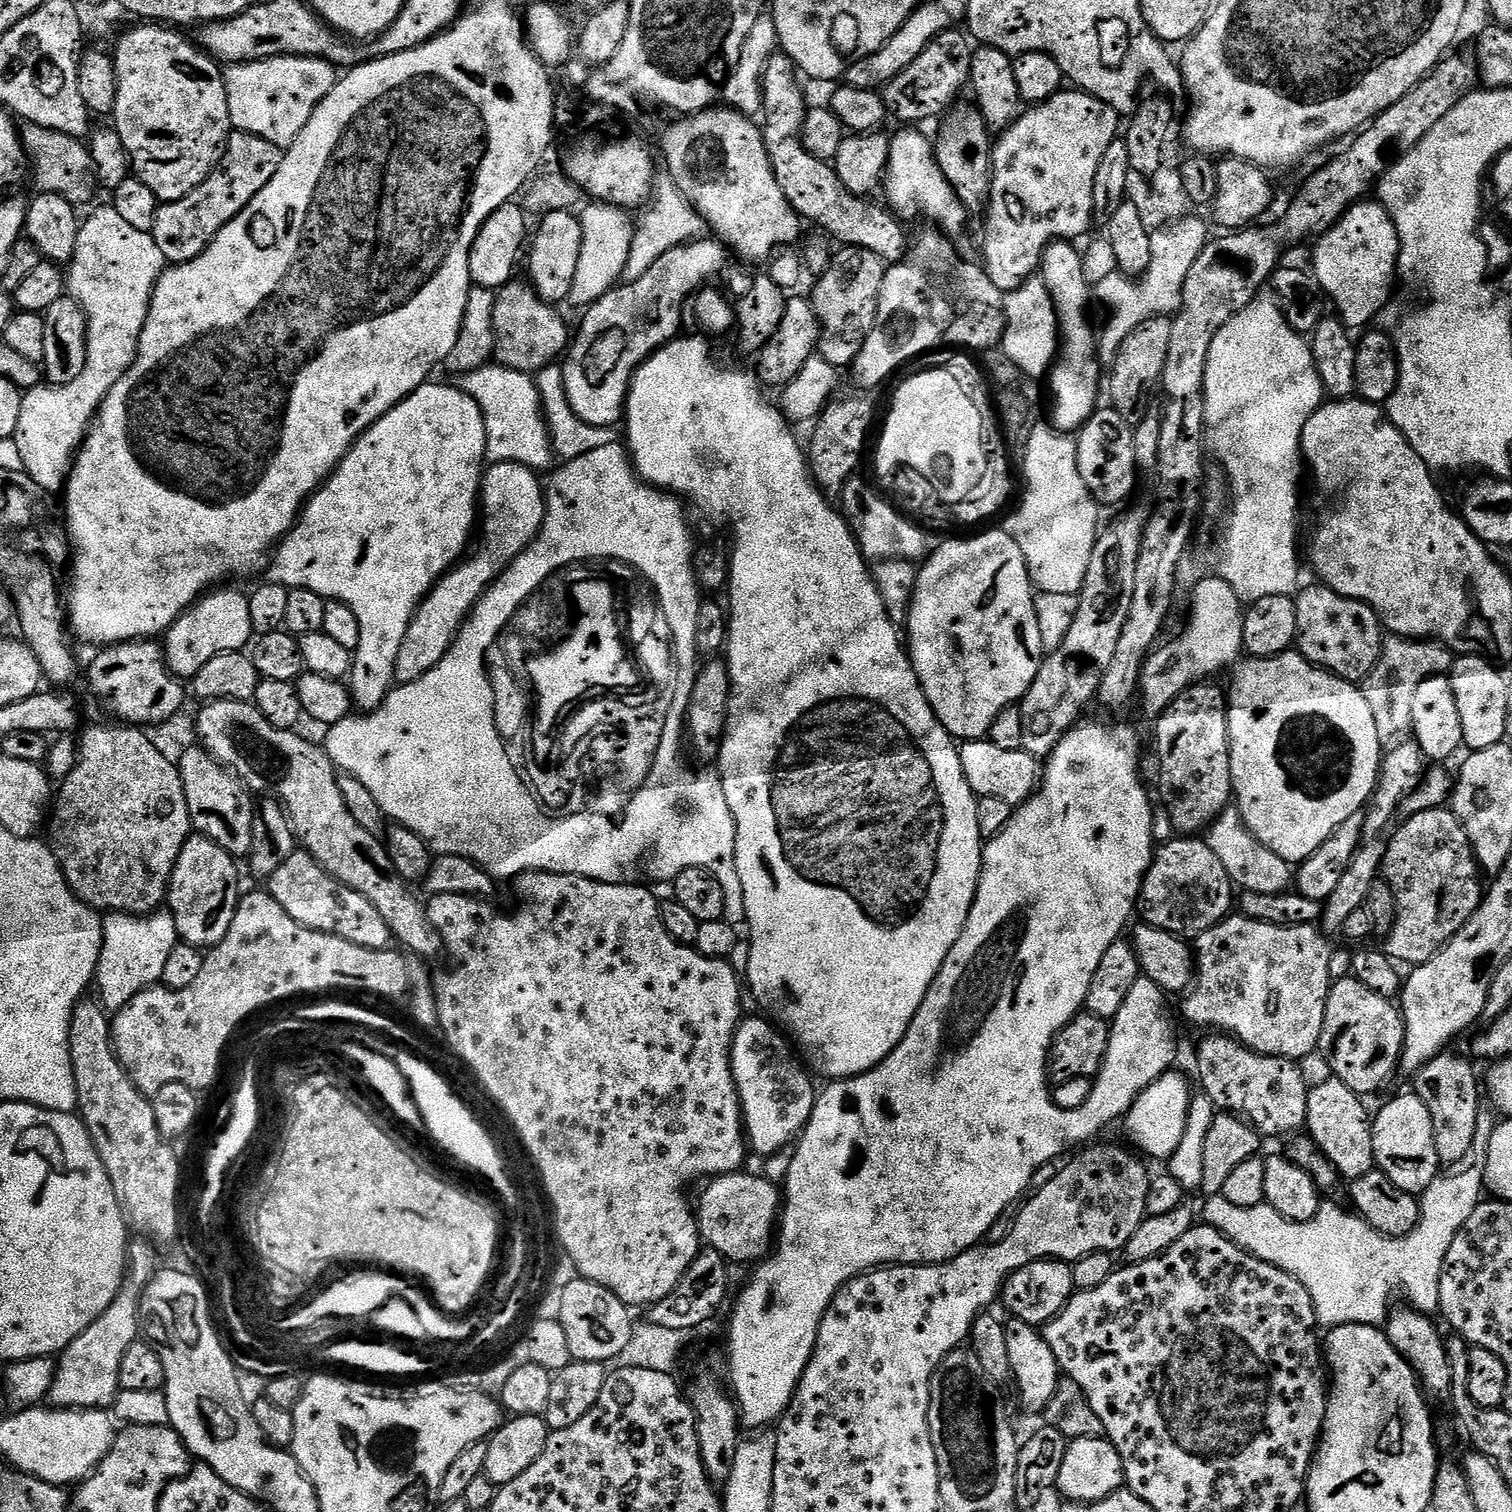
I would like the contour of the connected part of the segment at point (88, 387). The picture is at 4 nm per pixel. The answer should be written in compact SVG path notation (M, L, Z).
M111 206L93 207L87 217L83 217L78 246L74 246L74 254L66 268L66 292L71 299L80 303L84 311L86 325L86 362L82 366L82 374L78 378L66 381L65 384L41 382L30 394L22 395L22 414L18 414L18 430L14 439L22 454L22 466L30 478L45 493L56 492L68 483L68 473L76 459L76 453L96 415L106 394L130 370L134 358L138 354L138 342L142 334L142 326L146 322L146 314L150 310L152 292L160 275L164 273L166 261L162 250L158 250L158 242L154 242L151 232L134 230L118 215L118 210Z

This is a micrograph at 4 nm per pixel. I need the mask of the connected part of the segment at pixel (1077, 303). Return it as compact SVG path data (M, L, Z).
M1053 240L1049 244L1048 249L1044 252L1044 258L1040 262L1038 269L1038 276L1044 280L1046 290L1049 291L1049 294L1052 295L1053 305L1056 307L1056 314L1059 320L1059 339L1062 341L1062 351L1059 353L1058 359L1055 361L1054 367L1051 369L1050 377L1052 376L1052 420L1050 420L1051 427L1055 428L1058 432L1066 432L1069 434L1079 433L1080 429L1096 415L1098 411L1098 405L1101 403L1100 392L1102 396L1102 376L1100 380L1100 364L1096 361L1096 356L1098 357L1098 332L1095 328L1092 329L1092 324L1088 321L1088 303L1093 302L1094 300L1094 288L1093 285L1090 285L1086 282L1086 274L1082 270L1082 252L1081 249L1075 243L1066 241L1066 240Z

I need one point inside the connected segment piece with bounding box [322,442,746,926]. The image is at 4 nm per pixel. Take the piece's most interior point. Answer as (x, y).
(452, 755)

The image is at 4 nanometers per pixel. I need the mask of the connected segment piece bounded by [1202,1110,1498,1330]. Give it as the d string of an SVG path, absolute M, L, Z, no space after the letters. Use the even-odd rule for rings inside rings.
M1491 1111L1480 1113L1478 1130L1476 1131L1476 1146L1472 1149L1463 1166L1457 1167L1447 1176L1441 1174L1430 1182L1430 1186L1419 1197L1420 1221L1409 1236L1383 1236L1375 1232L1364 1220L1361 1220L1355 1211L1347 1212L1336 1204L1321 1203L1318 1214L1310 1218L1310 1222L1290 1222L1274 1210L1274 1206L1262 1203L1258 1206L1234 1206L1223 1194L1207 1197L1203 1202L1203 1223L1209 1224L1226 1238L1230 1238L1240 1248L1245 1248L1251 1256L1281 1268L1286 1274L1298 1278L1302 1286L1310 1294L1314 1302L1316 1319L1325 1329L1331 1330L1343 1324L1371 1324L1380 1326L1387 1321L1390 1309L1393 1307L1392 1295L1395 1292L1405 1292L1408 1295L1407 1303L1417 1312L1436 1314L1440 1310L1440 1279L1442 1266L1446 1262L1446 1250L1450 1250L1450 1242L1454 1242L1454 1234L1466 1226L1466 1218L1474 1214L1474 1210L1482 1203L1485 1195L1484 1171L1488 1157L1488 1143L1494 1134L1498 1120Z

